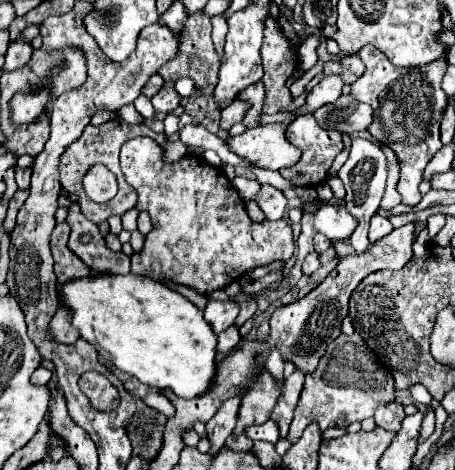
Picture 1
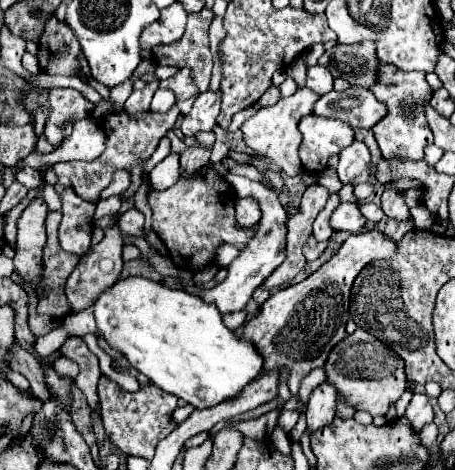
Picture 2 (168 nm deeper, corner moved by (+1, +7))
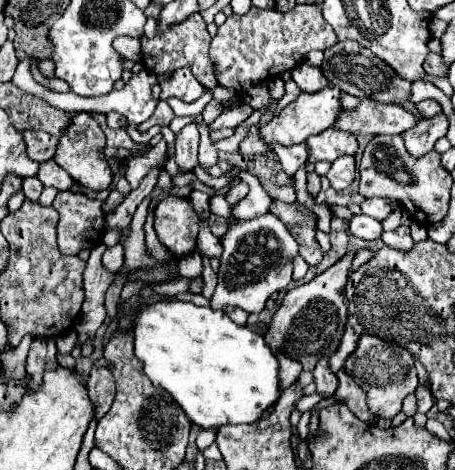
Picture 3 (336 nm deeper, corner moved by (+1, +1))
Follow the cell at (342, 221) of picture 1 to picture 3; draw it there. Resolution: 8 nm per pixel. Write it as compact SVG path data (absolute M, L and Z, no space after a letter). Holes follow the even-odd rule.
M354 215L350 221L350 233L360 239L374 241L382 235L382 227L380 227L380 221L370 219L368 215Z

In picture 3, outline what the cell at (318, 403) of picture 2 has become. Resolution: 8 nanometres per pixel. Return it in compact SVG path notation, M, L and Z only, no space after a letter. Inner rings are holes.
M328 359L318 363L318 367L314 369L314 385L316 385L316 393L322 395L322 399L330 399L338 387L338 379L336 375L330 373L328 369Z

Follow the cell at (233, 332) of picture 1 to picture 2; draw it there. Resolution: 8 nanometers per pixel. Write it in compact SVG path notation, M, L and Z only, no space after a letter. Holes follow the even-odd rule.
M236 311L236 313L224 313L224 325L232 331L238 331L246 323L246 311Z

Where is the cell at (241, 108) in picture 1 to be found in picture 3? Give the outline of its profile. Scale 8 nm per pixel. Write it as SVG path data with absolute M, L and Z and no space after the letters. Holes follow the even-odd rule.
M296 5L292 11L288 13L280 13L276 9L258 9L258 7L250 7L248 13L244 15L230 15L220 27L216 37L212 39L210 45L210 59L214 63L216 69L216 79L218 85L234 89L238 95L246 95L248 89L256 87L258 83L262 83L266 77L272 75L282 75L284 71L292 71L296 65L300 65L304 61L304 57L312 51L312 49L328 49L332 45L336 45L336 35L332 31L332 27L324 21L322 17L322 7L304 7L304 5Z

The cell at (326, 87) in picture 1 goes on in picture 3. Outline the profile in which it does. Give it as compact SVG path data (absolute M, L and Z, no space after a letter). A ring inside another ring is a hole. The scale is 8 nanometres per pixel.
M300 63L298 67L294 67L292 71L292 79L296 81L296 85L306 91L306 93L316 93L316 91L322 91L328 81L326 77L322 75L320 67L312 67L308 63Z

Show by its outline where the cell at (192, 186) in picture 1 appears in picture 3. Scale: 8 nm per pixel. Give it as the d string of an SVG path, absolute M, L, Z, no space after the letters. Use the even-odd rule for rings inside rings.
M170 195L154 209L154 229L162 245L180 259L196 249L196 237L200 231L200 217L194 211L190 199Z

